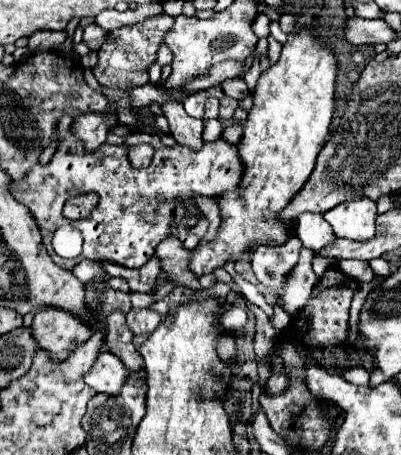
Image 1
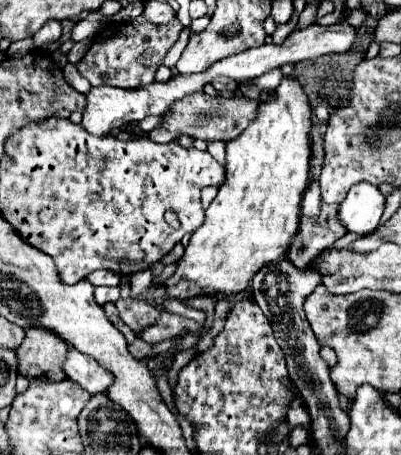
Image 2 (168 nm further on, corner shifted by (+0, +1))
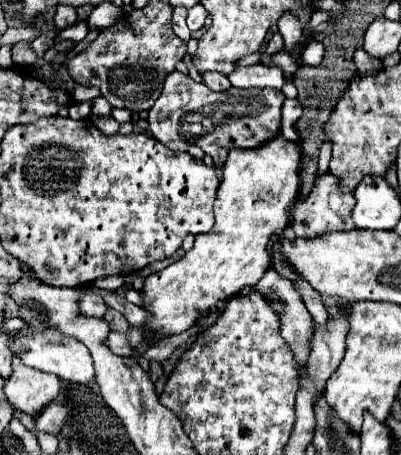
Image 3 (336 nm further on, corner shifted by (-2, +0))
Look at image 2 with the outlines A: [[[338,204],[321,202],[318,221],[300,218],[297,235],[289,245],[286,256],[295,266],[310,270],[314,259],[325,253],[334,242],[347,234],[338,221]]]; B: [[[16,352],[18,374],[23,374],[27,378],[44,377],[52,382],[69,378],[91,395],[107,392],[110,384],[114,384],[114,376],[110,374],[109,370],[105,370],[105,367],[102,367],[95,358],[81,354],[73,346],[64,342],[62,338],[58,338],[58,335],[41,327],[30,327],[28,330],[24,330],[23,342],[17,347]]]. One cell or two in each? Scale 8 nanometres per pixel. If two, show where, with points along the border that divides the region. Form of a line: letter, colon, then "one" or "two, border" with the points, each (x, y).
A: one
B: two, border (70, 346), (61, 365), (66, 377)

